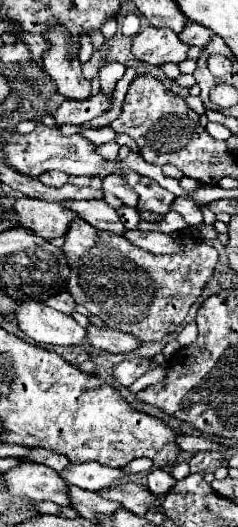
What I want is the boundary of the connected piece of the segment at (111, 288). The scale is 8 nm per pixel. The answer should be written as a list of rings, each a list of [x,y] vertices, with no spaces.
[[[75,219],[61,247],[73,269],[67,285],[69,293],[111,329],[131,333],[143,343],[161,341],[185,321],[189,307],[201,295],[219,261],[219,251],[215,247],[189,233],[175,235],[179,235],[185,253],[155,255],[137,249],[137,245],[129,245],[125,237],[99,231],[87,221]]]

